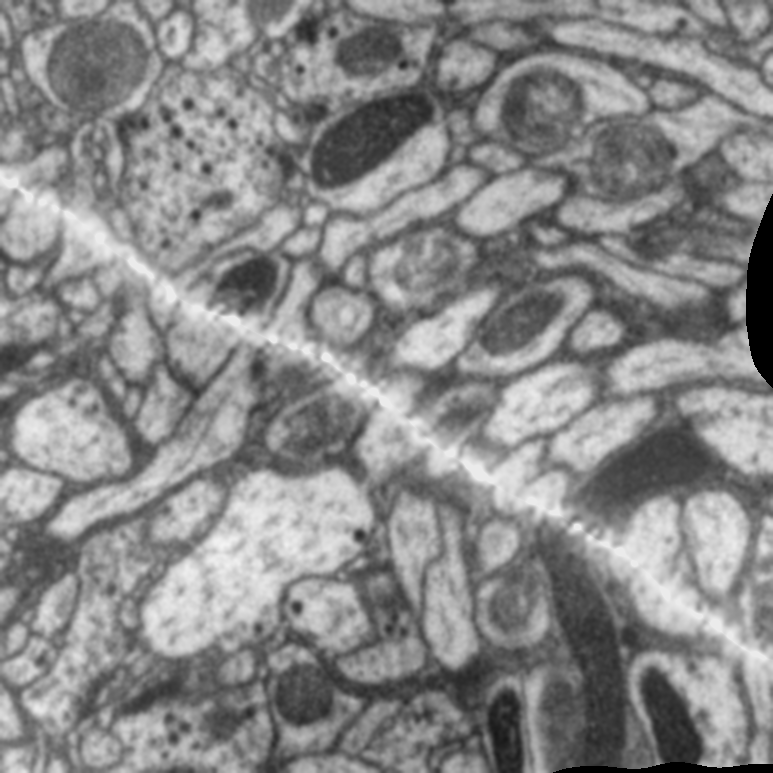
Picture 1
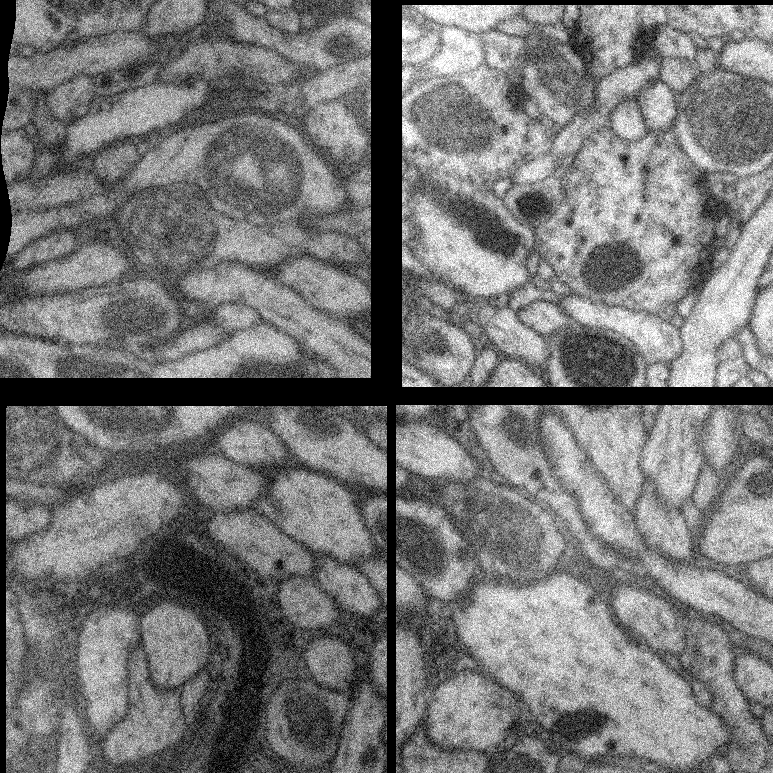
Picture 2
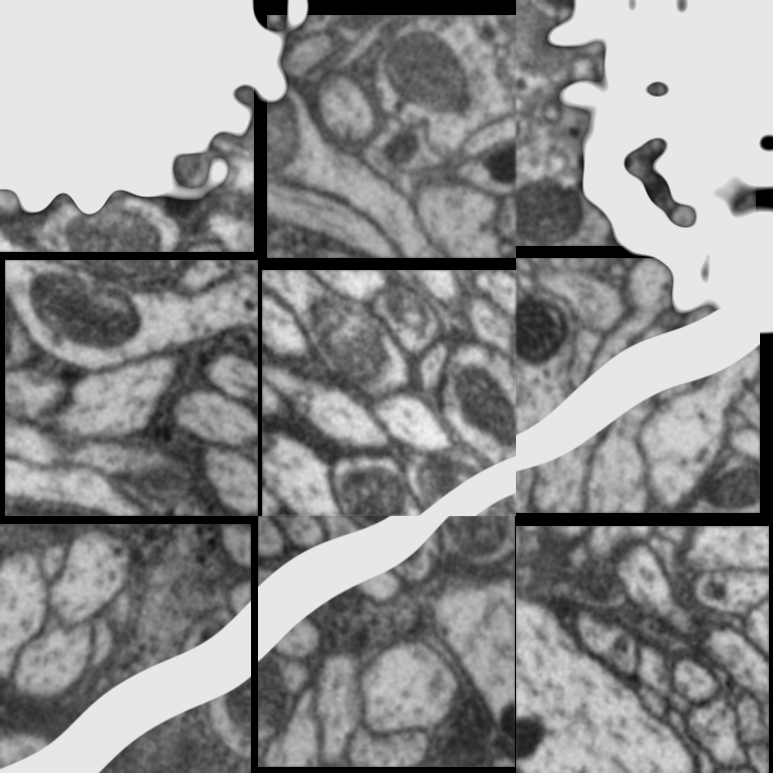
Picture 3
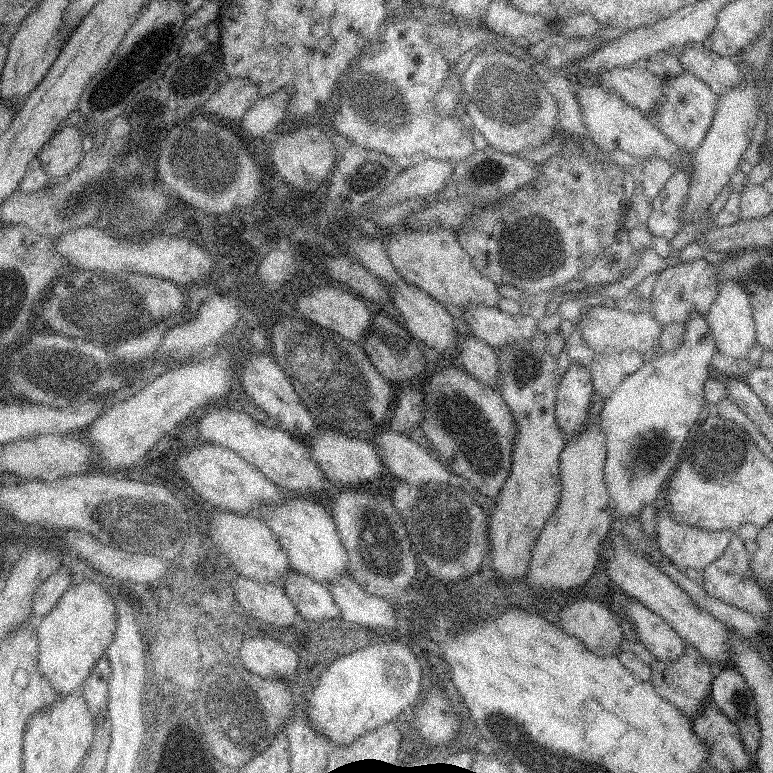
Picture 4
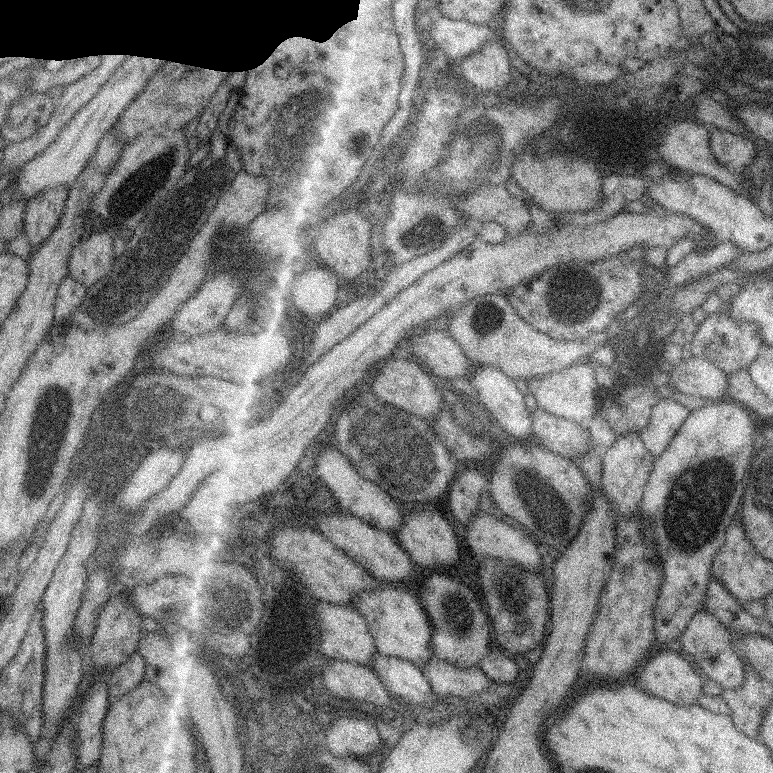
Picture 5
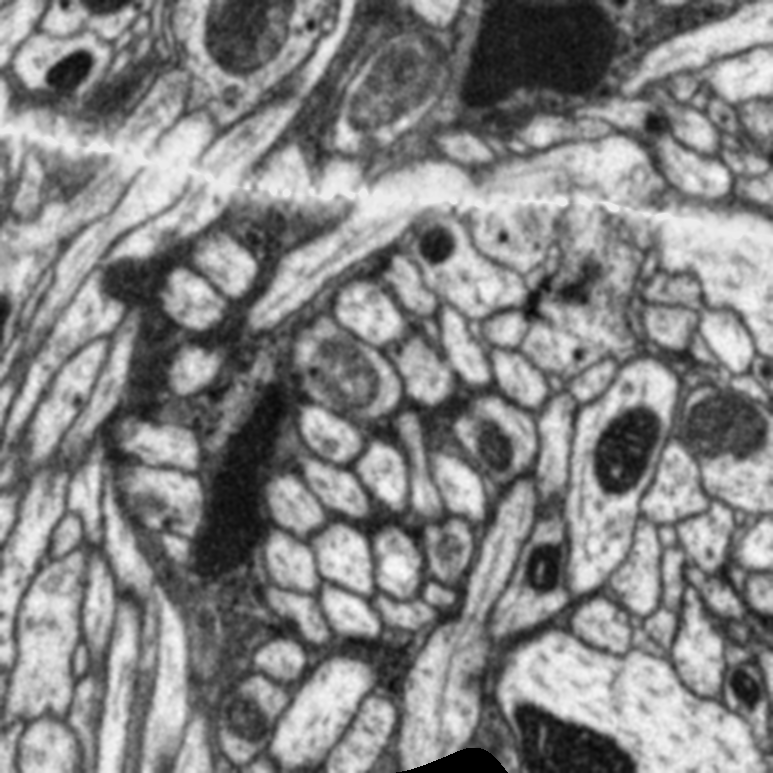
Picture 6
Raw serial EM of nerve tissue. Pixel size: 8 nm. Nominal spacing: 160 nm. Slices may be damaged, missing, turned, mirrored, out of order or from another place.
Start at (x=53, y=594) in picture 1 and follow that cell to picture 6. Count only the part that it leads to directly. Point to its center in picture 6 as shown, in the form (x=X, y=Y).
(x=637, y=583)

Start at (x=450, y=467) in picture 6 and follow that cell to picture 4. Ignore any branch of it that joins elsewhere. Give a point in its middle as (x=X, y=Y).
(x=405, y=458)

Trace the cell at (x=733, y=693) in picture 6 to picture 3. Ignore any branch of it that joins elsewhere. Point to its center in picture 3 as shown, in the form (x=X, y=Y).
(x=749, y=719)

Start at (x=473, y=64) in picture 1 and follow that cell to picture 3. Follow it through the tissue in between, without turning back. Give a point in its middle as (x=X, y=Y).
(x=344, y=111)

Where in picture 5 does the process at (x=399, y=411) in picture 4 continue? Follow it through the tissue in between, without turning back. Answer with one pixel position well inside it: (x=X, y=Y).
(x=464, y=498)

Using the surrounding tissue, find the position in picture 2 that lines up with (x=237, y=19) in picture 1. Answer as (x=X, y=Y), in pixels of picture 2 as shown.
(x=583, y=76)

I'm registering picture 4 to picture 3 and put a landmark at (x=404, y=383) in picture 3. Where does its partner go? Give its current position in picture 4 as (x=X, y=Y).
(x=373, y=400)

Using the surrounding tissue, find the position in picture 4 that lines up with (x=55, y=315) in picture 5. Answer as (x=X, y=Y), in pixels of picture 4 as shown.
(x=19, y=208)

